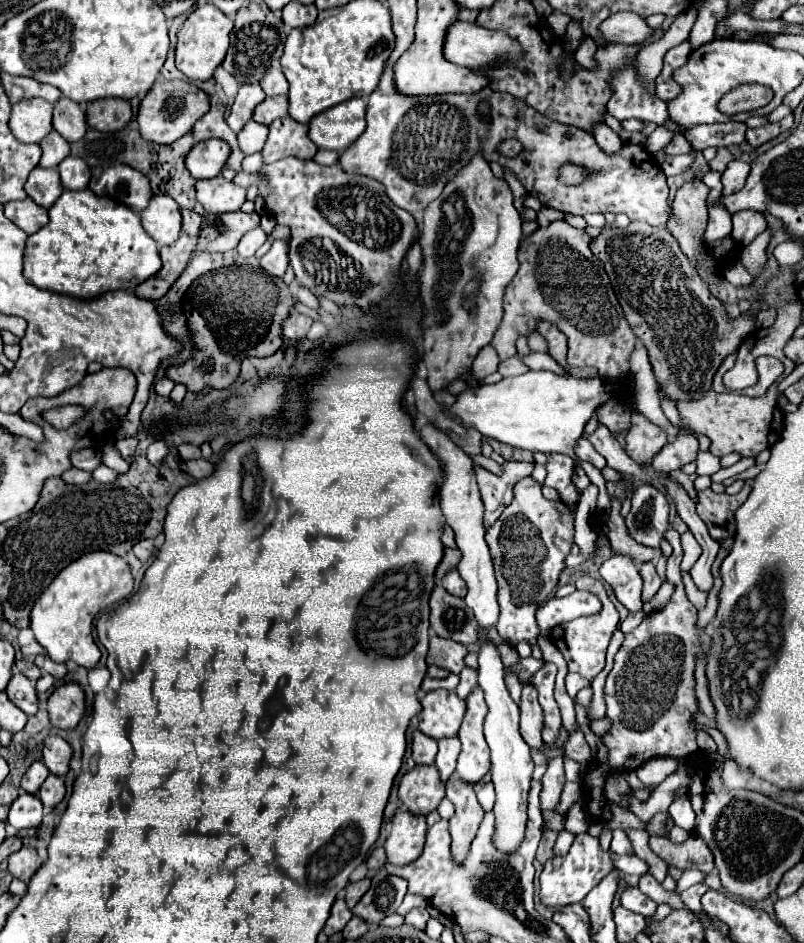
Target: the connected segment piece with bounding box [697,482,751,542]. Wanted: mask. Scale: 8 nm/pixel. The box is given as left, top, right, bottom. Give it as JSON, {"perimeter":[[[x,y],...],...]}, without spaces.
{"perimeter":[[[745,482],[741,492],[735,496],[715,494],[713,490],[697,492],[697,496],[699,496],[699,504],[697,504],[699,518],[711,528],[711,532],[713,532],[713,526],[719,526],[719,530],[721,530],[719,534],[711,534],[717,542],[735,536],[735,510],[745,502],[749,490],[751,490],[751,486]]]}

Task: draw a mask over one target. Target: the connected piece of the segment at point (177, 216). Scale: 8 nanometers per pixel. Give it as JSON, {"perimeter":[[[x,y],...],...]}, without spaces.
{"perimeter":[[[155,196],[149,206],[141,212],[143,228],[159,244],[173,244],[181,234],[181,212],[173,198]]]}

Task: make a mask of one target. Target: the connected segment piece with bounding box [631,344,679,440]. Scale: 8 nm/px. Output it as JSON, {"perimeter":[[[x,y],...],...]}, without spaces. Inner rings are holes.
{"perimeter":[[[637,344],[633,356],[631,356],[631,390],[633,390],[633,398],[637,404],[637,410],[645,416],[651,418],[651,422],[655,426],[659,426],[661,430],[665,430],[667,438],[673,440],[675,434],[679,434],[679,428],[673,426],[661,406],[659,406],[659,394],[657,394],[657,384],[655,384],[655,376],[647,358],[647,350]]]}

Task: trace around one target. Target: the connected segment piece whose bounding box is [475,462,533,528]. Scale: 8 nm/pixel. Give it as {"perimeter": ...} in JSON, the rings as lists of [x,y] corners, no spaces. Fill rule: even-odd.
{"perimeter":[[[505,462],[503,472],[497,476],[475,464],[475,478],[485,506],[485,514],[483,514],[485,528],[489,528],[495,522],[495,518],[503,512],[503,508],[509,506],[509,502],[513,500],[515,482],[525,476],[531,476],[531,470],[533,464],[529,462]]]}

